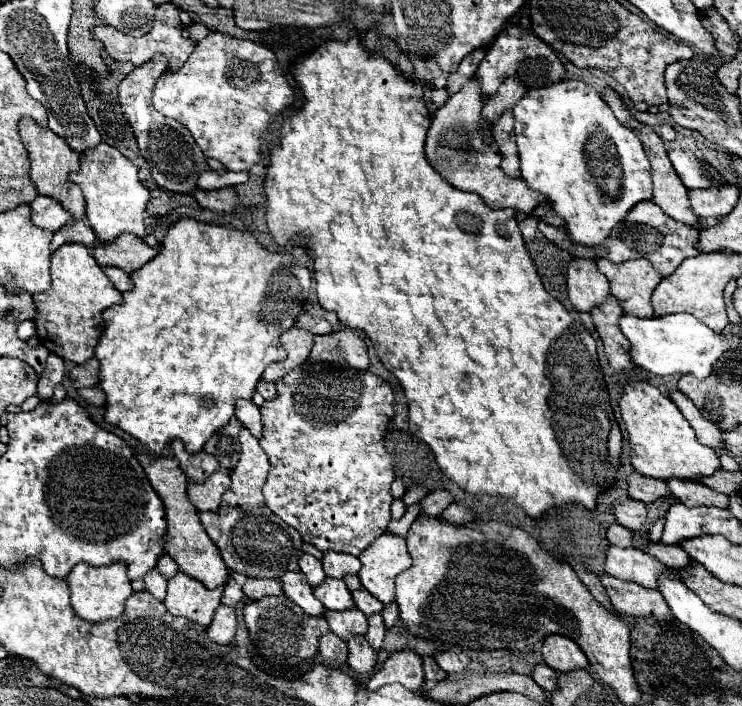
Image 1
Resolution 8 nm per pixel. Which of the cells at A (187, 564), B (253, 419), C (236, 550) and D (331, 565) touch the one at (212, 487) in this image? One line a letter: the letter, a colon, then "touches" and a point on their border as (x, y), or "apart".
A: touches (190, 499)
B: apart
C: touches (224, 491)
D: apart

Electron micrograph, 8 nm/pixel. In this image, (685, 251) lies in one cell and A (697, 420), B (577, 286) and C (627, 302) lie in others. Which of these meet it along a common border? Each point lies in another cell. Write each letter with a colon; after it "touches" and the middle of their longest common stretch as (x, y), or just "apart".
A: apart
B: touches (584, 258)
C: touches (632, 259)

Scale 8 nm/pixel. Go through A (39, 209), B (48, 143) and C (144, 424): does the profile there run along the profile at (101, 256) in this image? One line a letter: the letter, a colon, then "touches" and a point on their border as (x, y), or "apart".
A: apart
B: apart
C: touches (147, 262)

